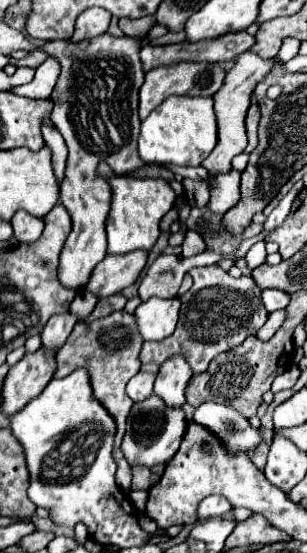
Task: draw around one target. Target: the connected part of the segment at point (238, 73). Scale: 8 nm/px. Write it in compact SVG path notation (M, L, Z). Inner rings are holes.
M246 52L242 54L234 68L226 74L226 82L224 86L214 94L214 102L216 102L216 118L218 118L218 144L214 148L214 152L210 154L203 162L202 166L205 167L210 174L216 175L220 173L226 173L232 166L232 158L236 154L240 154L244 148L246 148L246 128L244 128L244 118L246 118L246 110L250 106L250 96L252 96L252 90L256 88L256 84L260 80L264 80L270 70L278 64L280 60L278 58L262 58L258 56L256 52Z

